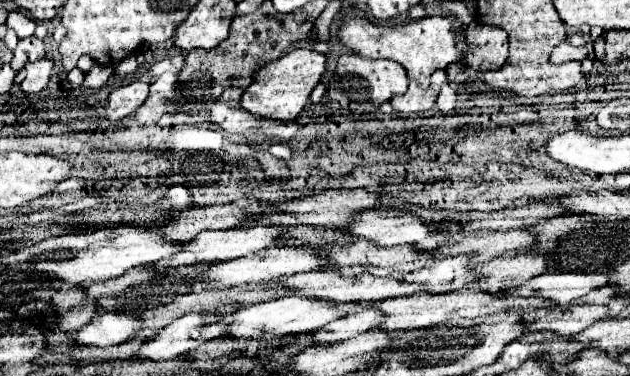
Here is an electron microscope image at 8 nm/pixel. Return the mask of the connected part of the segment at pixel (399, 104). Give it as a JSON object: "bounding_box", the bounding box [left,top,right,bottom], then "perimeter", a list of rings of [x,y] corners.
{"bounding_box":[389,70,447,114],"perimeter":[[[439,70],[433,74],[431,86],[425,90],[421,84],[409,82],[409,88],[403,96],[393,96],[389,102],[393,106],[393,110],[403,112],[403,114],[415,114],[415,112],[425,112],[431,110],[435,106],[437,94],[439,94],[439,86],[447,80],[445,70]]]}

